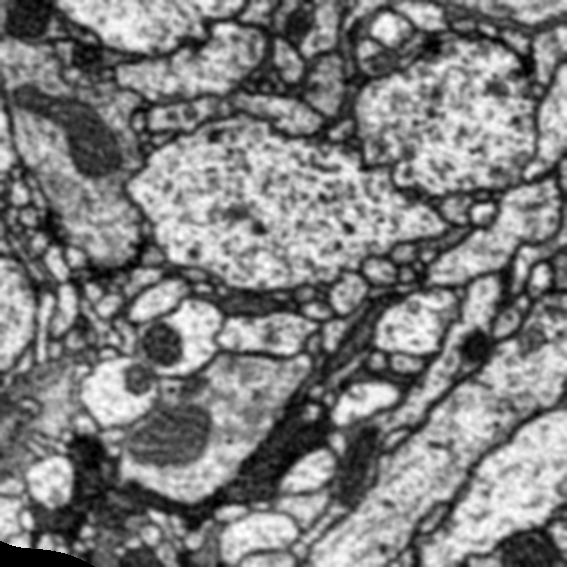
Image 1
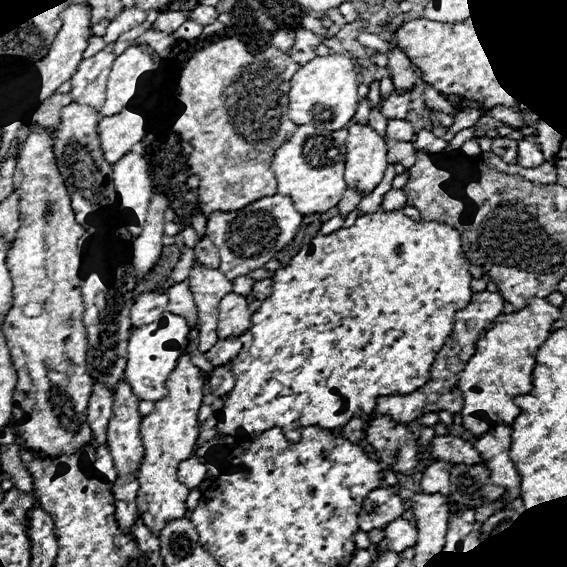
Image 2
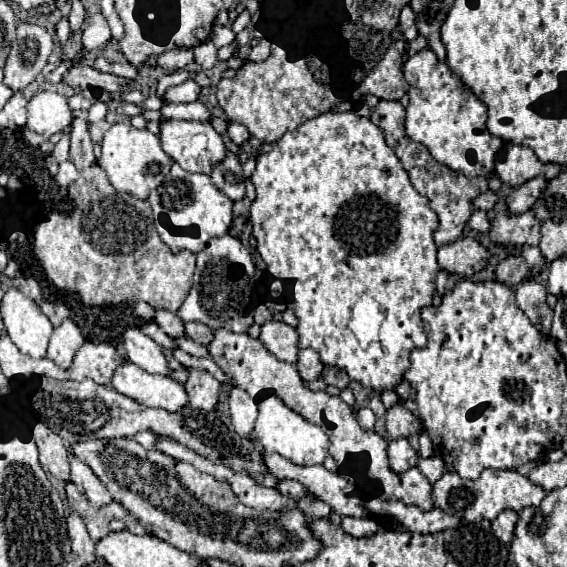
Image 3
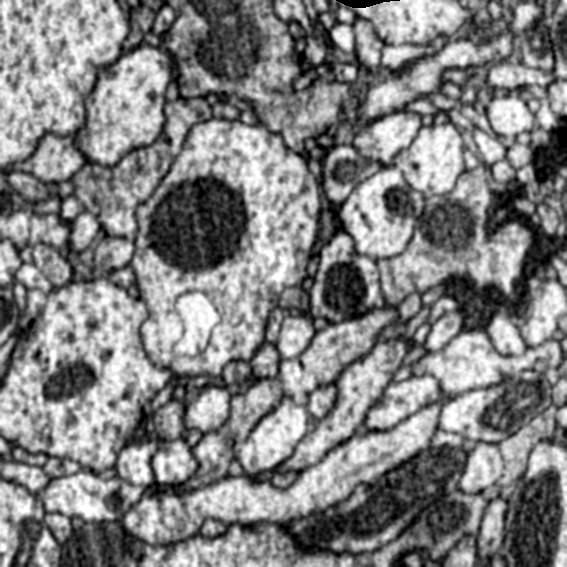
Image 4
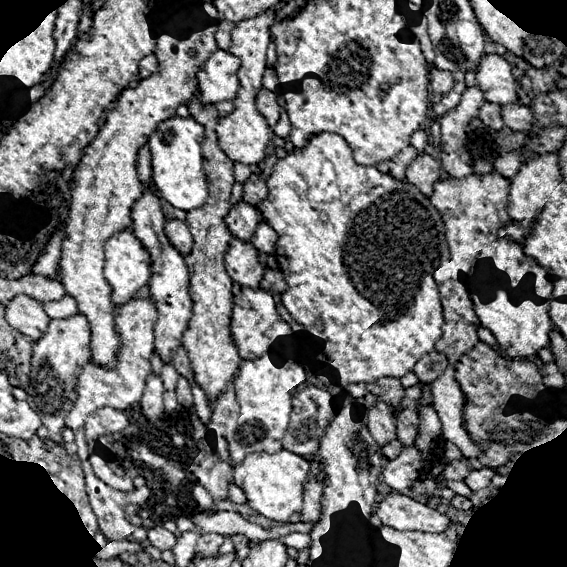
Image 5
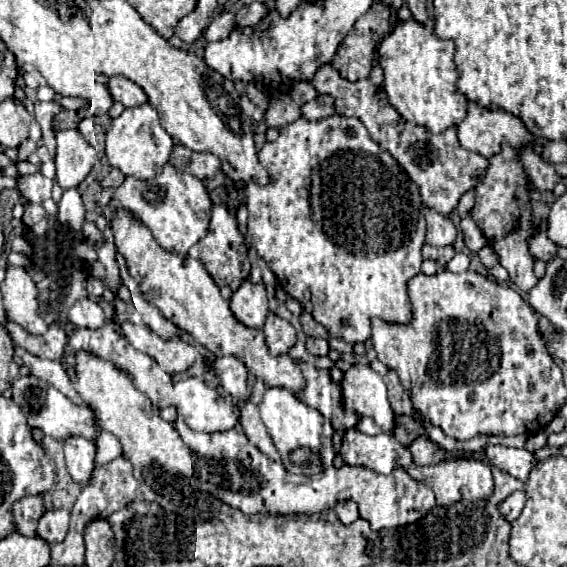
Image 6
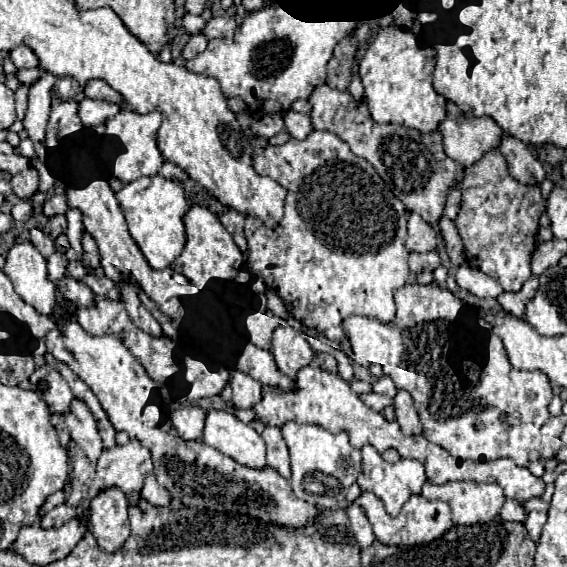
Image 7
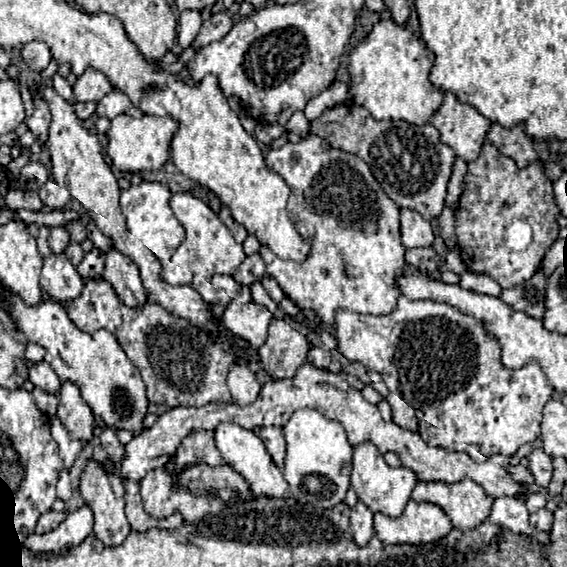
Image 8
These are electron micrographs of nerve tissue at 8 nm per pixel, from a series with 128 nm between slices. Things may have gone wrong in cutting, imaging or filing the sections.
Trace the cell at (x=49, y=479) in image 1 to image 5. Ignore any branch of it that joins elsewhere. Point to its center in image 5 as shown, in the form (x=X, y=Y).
(x=264, y=561)

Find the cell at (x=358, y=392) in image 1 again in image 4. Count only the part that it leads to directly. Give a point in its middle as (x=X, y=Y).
(x=440, y=333)

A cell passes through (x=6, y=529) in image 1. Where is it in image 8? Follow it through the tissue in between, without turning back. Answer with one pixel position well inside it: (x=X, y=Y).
(x=1, y=110)

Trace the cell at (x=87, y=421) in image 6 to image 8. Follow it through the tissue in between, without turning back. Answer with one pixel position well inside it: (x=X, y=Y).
(x=42, y=376)

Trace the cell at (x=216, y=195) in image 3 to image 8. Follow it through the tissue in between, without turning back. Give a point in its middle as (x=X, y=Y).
(x=148, y=215)

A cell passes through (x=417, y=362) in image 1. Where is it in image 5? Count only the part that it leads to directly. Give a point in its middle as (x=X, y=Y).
(x=181, y=237)

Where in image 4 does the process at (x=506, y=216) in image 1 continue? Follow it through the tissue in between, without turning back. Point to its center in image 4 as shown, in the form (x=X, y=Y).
(x=338, y=345)

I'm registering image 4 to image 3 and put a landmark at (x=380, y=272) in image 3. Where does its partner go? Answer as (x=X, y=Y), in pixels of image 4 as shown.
(x=186, y=272)

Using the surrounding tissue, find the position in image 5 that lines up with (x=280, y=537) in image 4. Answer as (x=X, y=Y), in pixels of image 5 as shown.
(x=100, y=110)

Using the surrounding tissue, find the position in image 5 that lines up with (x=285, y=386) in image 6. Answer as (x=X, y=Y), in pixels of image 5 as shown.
(x=204, y=196)

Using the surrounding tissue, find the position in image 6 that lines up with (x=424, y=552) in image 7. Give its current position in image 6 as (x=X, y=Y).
(x=407, y=530)

